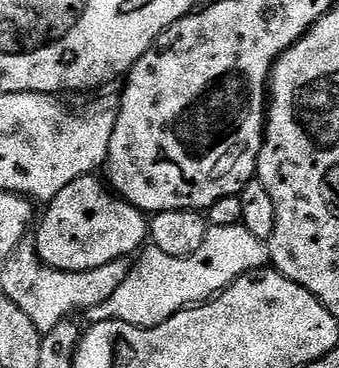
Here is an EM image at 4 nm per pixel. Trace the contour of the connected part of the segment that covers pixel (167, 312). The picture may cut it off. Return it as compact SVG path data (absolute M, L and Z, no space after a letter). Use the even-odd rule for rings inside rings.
M242 224L232 227L210 225L196 255L173 257L164 255L164 251L159 249L146 247L137 254L136 260L131 264L124 283L108 299L85 310L84 317L90 325L119 321L141 329L156 327L181 309L189 309L217 297L238 277L267 268L268 245L256 239L256 235Z

